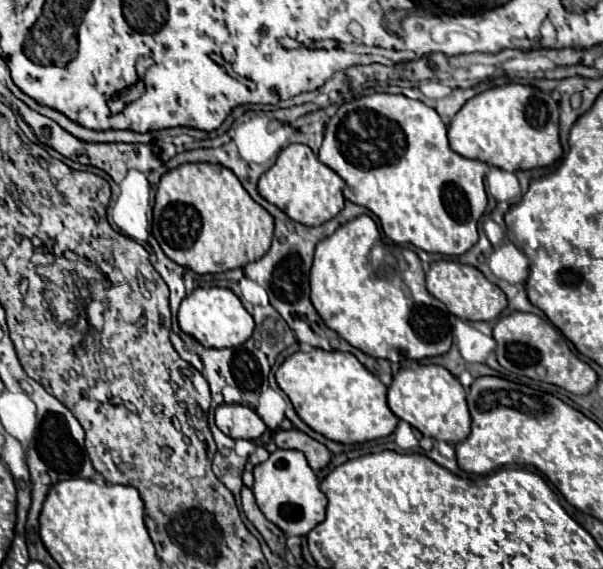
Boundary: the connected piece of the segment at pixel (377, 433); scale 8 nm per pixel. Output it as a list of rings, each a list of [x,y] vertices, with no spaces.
[[[323,349],[309,353],[297,351],[283,361],[275,379],[281,391],[291,399],[301,421],[331,441],[345,445],[365,443],[391,435],[399,423],[387,405],[387,387],[351,353]]]

